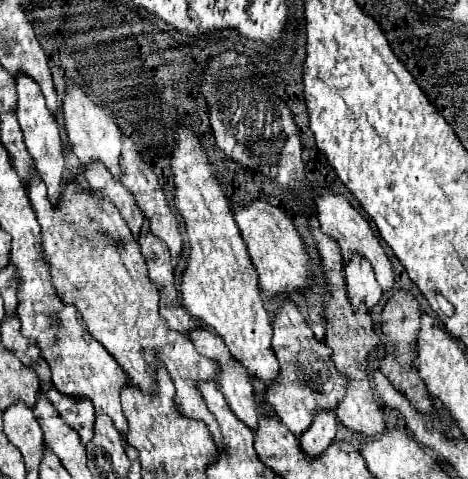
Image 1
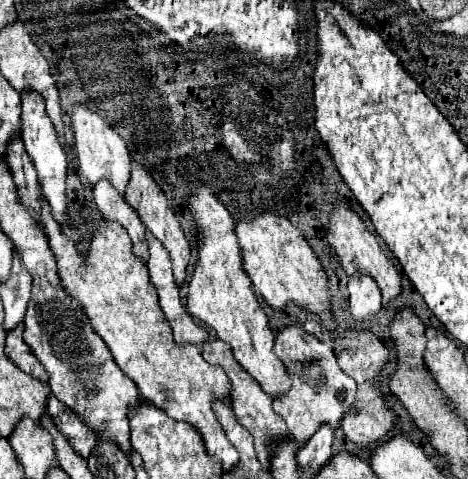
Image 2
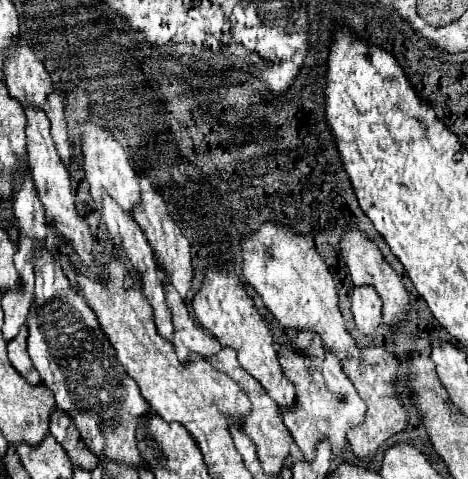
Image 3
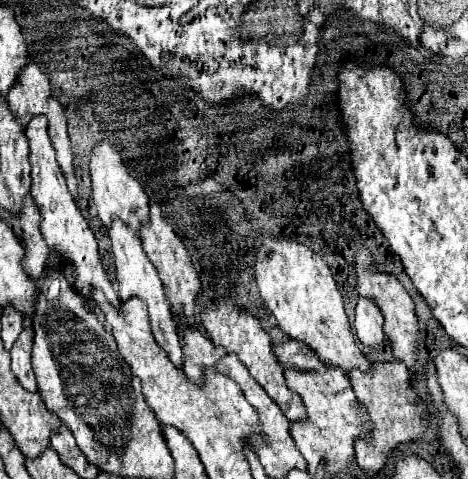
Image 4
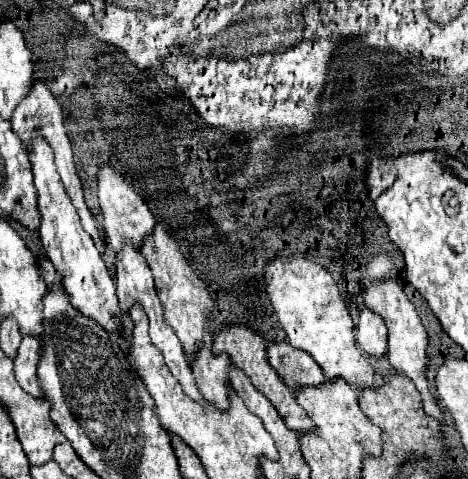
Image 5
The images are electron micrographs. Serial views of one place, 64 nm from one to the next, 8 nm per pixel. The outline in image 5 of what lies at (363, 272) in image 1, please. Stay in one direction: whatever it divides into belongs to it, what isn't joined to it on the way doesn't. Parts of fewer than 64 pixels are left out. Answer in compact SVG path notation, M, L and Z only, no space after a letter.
M364 308L360 312L360 322L358 322L358 330L356 330L356 342L358 346L374 356L374 358L382 358L386 356L386 346L388 346L388 330L386 324L380 316L374 316L372 310Z

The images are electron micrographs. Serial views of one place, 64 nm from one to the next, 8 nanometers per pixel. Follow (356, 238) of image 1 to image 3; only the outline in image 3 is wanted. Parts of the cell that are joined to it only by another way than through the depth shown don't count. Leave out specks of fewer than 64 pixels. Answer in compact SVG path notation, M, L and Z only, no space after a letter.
M352 224L352 226L346 228L346 234L344 234L344 238L342 238L342 258L344 258L346 264L348 264L352 282L354 282L356 286L372 286L372 288L378 292L378 296L382 298L382 304L384 304L384 306L382 306L384 324L386 324L388 328L394 328L394 326L398 326L400 322L404 322L406 312L408 312L408 308L410 308L410 296L408 296L406 288L402 286L398 274L396 274L396 272L392 270L392 266L382 258L378 246L376 246L372 240L368 240L368 238L356 228L356 224Z

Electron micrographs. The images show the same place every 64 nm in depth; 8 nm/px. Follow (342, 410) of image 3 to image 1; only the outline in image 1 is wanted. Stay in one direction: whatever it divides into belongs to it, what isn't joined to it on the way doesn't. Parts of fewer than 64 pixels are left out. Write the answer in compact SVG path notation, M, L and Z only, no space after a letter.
M290 300L284 302L280 312L276 314L272 350L280 360L282 370L278 384L268 388L266 402L274 408L282 424L294 436L302 436L310 428L312 414L316 410L336 410L338 402L344 398L348 380L336 370L332 362L332 350L324 342L316 340L312 328L306 324L304 316Z

